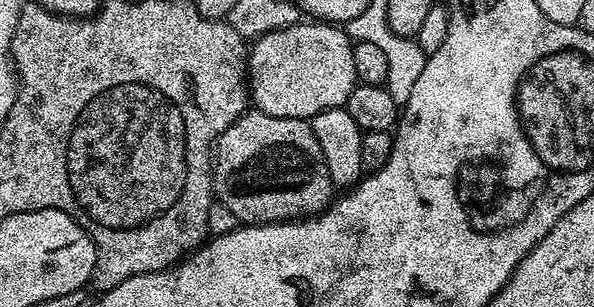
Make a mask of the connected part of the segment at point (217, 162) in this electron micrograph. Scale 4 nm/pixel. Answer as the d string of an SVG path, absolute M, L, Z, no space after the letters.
M260 111L242 113L239 120L231 123L231 127L218 137L213 154L213 191L216 200L226 205L238 222L246 225L313 219L325 212L335 197L335 186L312 124L308 120L277 118Z

